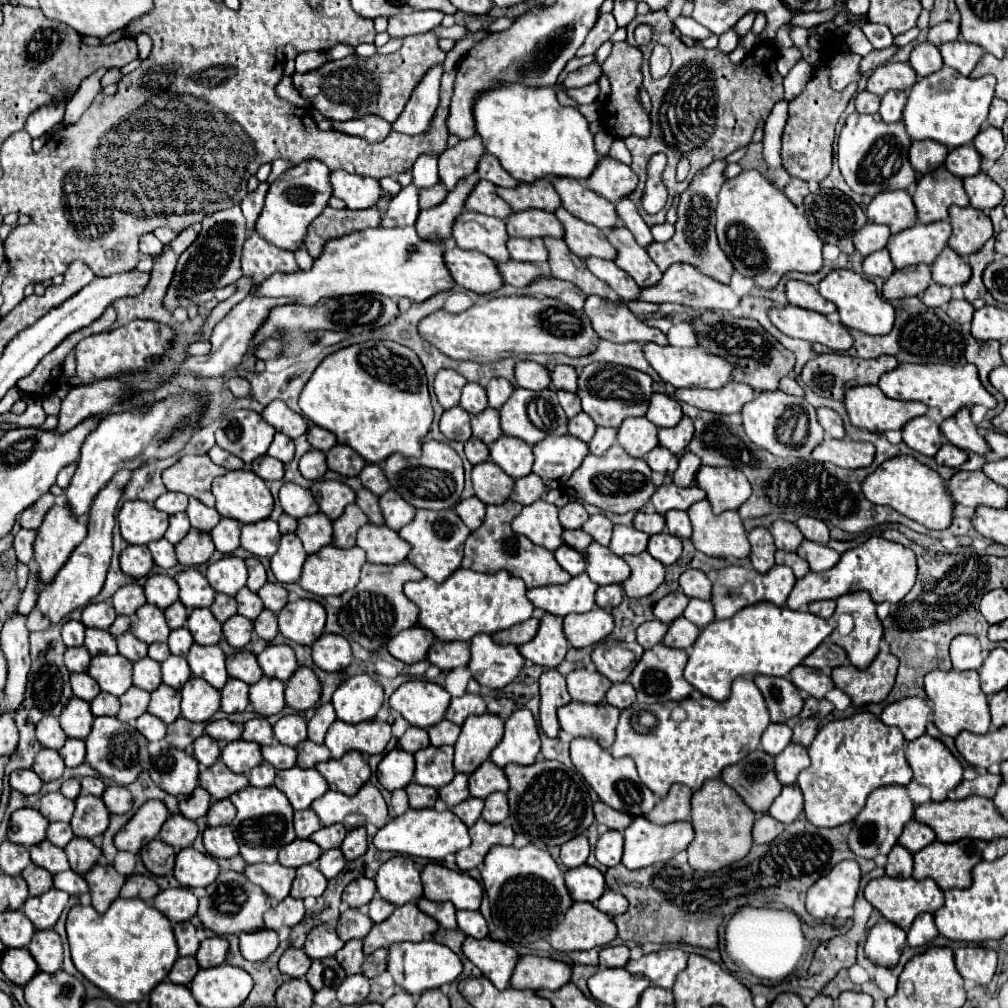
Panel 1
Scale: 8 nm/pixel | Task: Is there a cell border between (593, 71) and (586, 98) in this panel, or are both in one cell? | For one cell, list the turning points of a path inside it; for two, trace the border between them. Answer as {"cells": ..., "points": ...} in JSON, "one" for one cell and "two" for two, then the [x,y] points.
{"cells":"two","points":[[566,91],[576,88],[583,88],[588,84],[593,84],[594,82],[598,81]]}

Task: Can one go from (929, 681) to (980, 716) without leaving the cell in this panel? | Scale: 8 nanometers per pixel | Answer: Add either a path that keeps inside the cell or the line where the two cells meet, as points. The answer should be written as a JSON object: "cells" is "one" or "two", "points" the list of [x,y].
{"cells":"one","points":[[958,698]]}

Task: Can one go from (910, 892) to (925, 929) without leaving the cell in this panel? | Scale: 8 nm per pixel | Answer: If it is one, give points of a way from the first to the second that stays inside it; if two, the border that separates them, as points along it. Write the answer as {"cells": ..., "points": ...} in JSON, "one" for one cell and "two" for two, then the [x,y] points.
{"cells":"two","points":[[907,931],[910,929],[910,926],[912,926],[912,922],[914,922],[916,916],[919,916],[923,913],[934,914]]}

